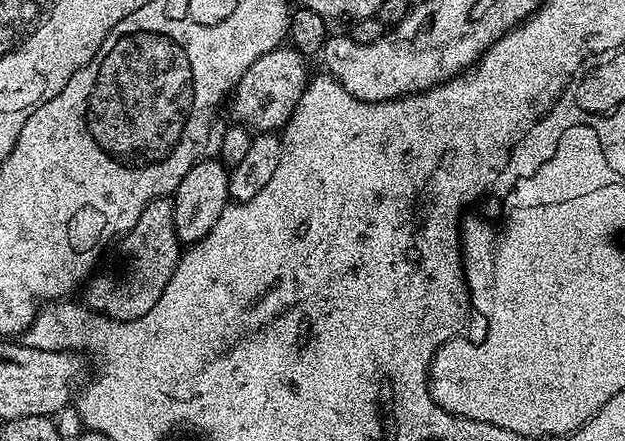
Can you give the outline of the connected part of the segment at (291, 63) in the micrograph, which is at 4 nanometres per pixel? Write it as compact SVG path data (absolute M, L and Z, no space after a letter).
M279 47L260 55L232 90L234 118L251 131L278 131L290 121L308 82L307 58L293 47Z

